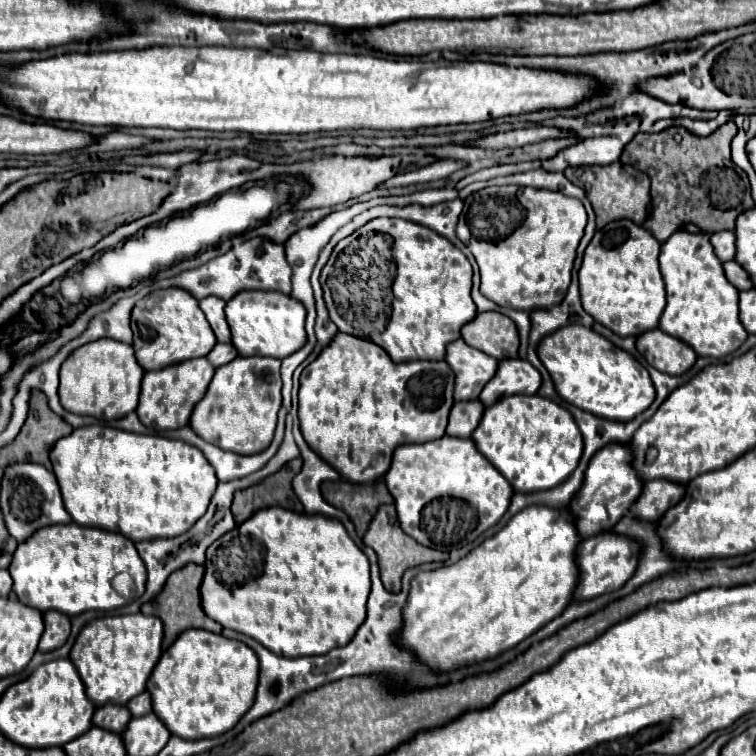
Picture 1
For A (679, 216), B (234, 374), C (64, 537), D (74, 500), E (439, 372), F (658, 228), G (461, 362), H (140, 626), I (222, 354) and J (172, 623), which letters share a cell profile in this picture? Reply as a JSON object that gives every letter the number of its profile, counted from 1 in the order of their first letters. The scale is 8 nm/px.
{"A":1,"B":2,"C":3,"D":4,"E":5,"F":1,"G":6,"H":7,"I":8,"J":9}

